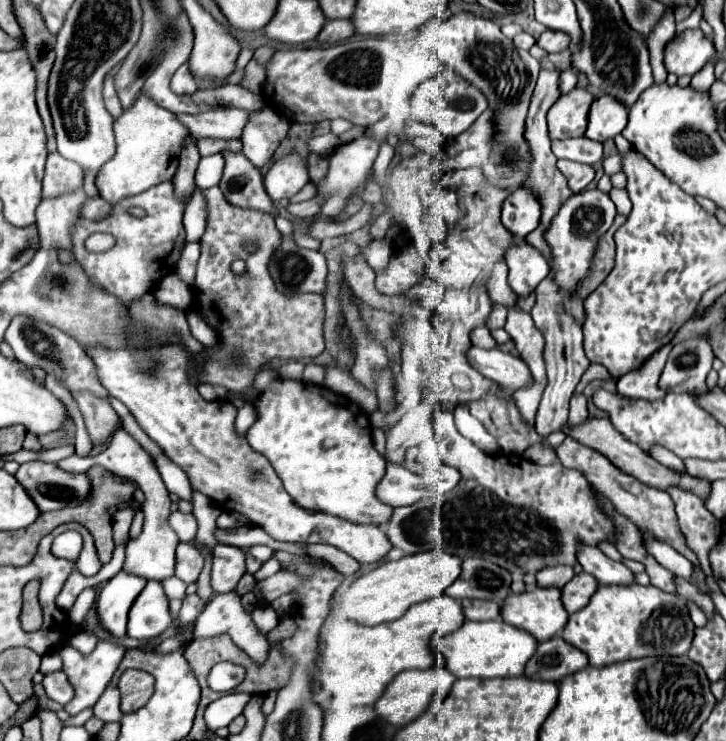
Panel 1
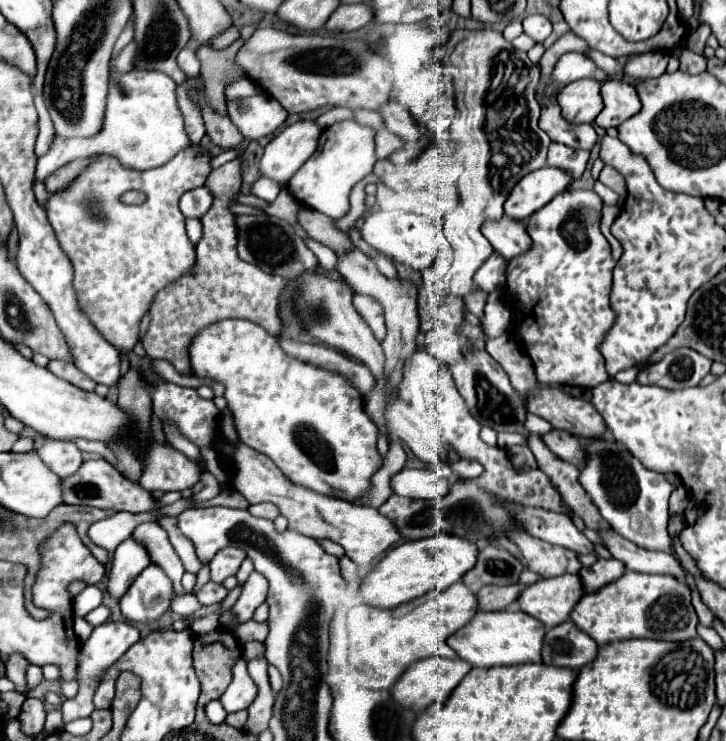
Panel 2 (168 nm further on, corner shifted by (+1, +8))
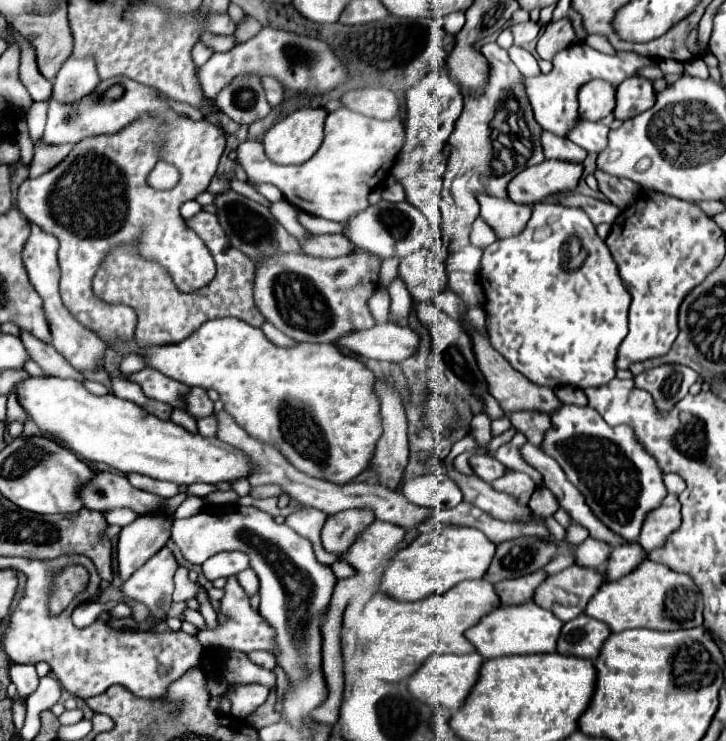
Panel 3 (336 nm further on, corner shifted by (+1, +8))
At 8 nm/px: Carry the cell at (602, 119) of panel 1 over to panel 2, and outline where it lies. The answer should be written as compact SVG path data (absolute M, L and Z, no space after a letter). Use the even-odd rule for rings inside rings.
M607 81L601 85L603 111L597 115L595 123L603 129L619 127L623 121L639 113L641 101L635 93L635 87L627 81Z

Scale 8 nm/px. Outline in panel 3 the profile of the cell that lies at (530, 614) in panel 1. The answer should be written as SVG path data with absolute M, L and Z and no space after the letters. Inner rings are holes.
M571 565L555 575L549 575L537 587L533 599L567 623L585 611L589 599L603 583L605 575L601 569Z

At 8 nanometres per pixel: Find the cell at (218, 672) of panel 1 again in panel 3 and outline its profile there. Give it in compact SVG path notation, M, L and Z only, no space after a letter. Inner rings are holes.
M241 685L241 687L235 687L231 693L229 693L229 699L231 699L231 713L239 719L245 719L249 713L253 713L257 707L261 707L267 697L269 697L269 687L265 685Z

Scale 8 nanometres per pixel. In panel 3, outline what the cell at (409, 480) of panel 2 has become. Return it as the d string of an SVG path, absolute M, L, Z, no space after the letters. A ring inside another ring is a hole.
M429 473L403 483L401 493L407 501L429 509L453 509L463 501L463 493L445 473Z

